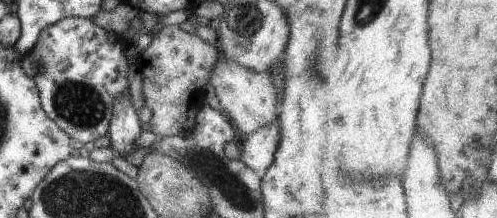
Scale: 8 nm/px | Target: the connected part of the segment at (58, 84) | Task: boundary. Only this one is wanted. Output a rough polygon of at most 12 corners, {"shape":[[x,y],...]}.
{"shape":[[89,17],[30,52],[46,116],[84,144],[128,92],[122,36]]}

